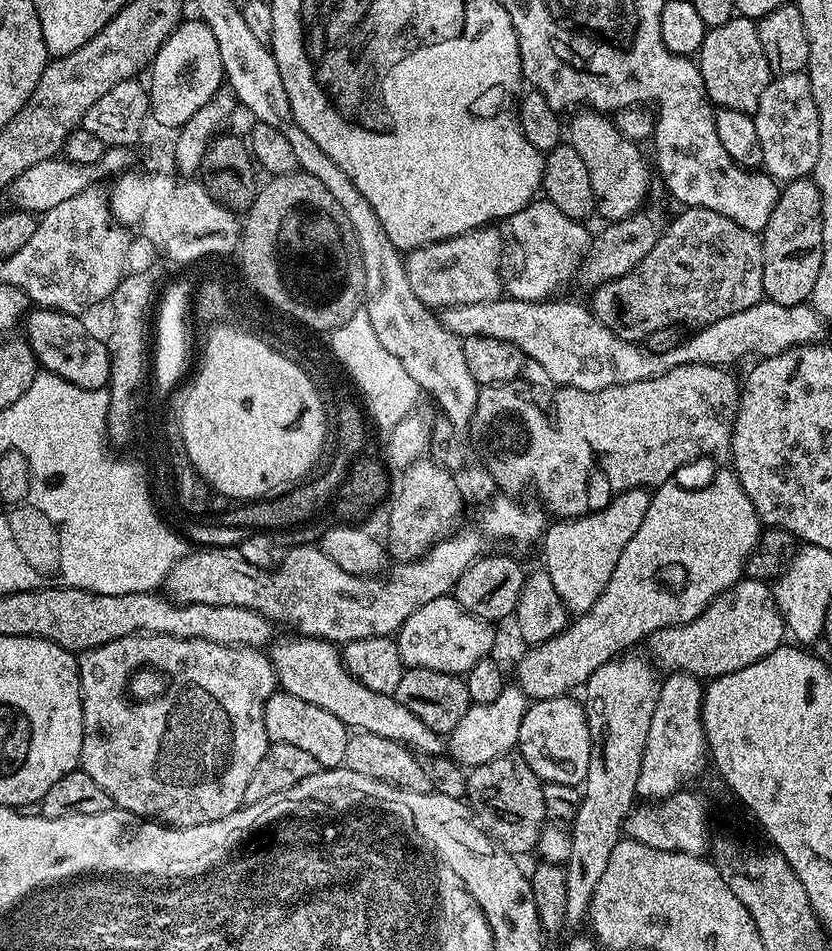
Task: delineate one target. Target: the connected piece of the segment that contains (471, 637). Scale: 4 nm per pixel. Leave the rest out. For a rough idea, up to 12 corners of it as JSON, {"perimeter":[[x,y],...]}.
{"perimeter":[[455,597],[419,607],[396,633],[405,667],[466,674],[495,625]]}

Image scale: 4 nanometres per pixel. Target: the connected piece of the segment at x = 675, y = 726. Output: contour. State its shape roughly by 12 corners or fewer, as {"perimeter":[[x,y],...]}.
{"perimeter":[[663,677],[636,795],[681,791],[706,764],[704,688]]}

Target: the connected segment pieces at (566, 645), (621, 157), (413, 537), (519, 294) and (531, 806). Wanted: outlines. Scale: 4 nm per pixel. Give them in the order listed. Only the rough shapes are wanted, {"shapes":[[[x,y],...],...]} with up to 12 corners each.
{"shapes":[[[735,472],[659,485],[606,590],[529,647],[529,701],[698,618],[762,521]],[[580,110],[570,143],[596,212],[637,215],[648,196],[641,145],[611,115]],[[431,458],[403,469],[386,548],[420,559],[466,500]],[[547,198],[502,224],[500,279],[547,300],[577,275],[590,232]],[[519,754],[467,773],[466,800],[507,852],[546,827],[544,784]]]}

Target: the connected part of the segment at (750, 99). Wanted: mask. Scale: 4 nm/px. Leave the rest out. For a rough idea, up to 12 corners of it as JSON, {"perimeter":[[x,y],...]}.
{"perimeter":[[734,14],[698,53],[716,108],[755,114],[774,74],[757,21]]}

